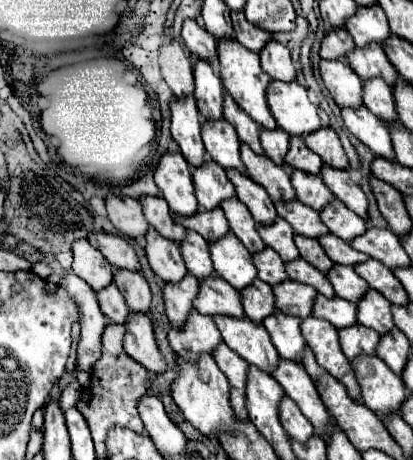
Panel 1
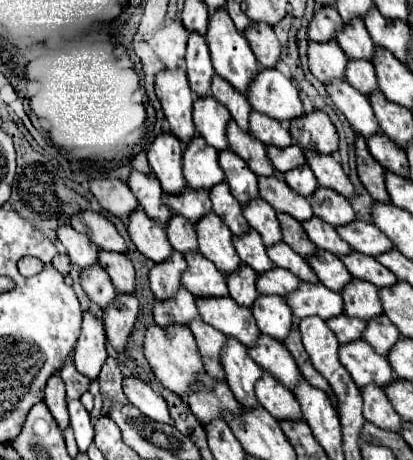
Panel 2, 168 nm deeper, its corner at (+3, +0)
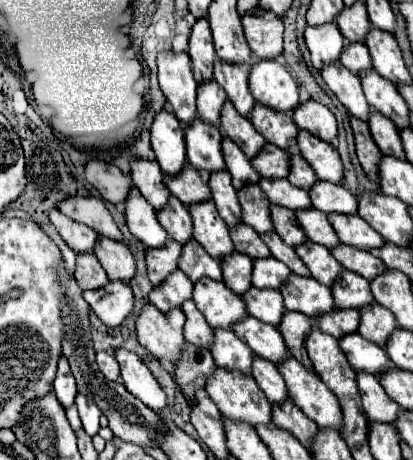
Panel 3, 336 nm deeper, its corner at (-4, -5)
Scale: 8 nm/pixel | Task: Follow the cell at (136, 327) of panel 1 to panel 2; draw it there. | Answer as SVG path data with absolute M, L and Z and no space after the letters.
M118 293L116 301L112 301L112 305L108 305L108 309L102 309L102 323L104 323L104 331L106 331L106 341L118 353L124 351L124 345L128 343L136 315L138 315L138 299L124 297L124 293Z

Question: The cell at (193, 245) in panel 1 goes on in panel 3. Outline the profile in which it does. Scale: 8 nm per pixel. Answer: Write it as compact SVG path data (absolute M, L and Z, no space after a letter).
M171 198L167 208L157 212L157 218L159 218L159 224L167 230L167 234L175 242L187 244L193 238L193 220L191 220L189 208L183 206L177 198Z

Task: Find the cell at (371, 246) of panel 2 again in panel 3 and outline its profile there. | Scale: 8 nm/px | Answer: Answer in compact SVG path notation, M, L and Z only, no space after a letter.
M329 214L329 222L343 244L355 246L359 250L373 250L385 244L383 236L371 230L371 226L367 226L367 222L357 214L349 214L349 216Z

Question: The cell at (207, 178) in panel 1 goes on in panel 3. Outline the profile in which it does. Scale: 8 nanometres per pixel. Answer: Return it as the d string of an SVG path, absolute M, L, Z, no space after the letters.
M199 118L185 128L187 160L195 170L219 172L225 170L225 160L221 154L221 132L215 126L199 122Z

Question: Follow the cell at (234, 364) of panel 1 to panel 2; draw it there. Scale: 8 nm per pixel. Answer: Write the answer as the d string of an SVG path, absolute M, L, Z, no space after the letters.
M202 319L200 321L192 321L190 331L196 337L196 343L198 343L206 373L210 373L216 379L224 379L224 369L220 365L220 351L224 347L224 339L226 337L218 329L206 325Z

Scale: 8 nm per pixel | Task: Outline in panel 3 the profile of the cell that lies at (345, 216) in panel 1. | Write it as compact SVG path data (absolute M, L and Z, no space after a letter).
M319 180L309 192L315 210L325 214L357 214L357 198L343 186Z

